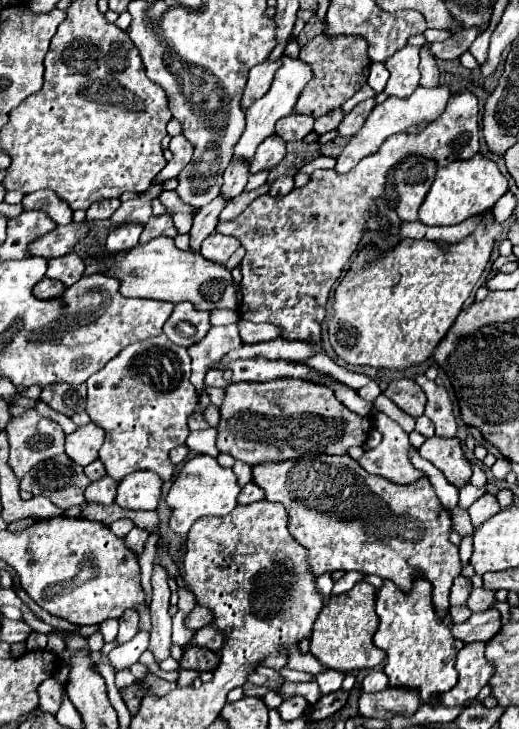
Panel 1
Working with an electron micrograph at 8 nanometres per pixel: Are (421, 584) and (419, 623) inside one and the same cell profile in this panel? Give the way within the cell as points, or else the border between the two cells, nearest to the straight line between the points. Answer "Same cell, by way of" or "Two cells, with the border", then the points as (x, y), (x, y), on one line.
Same cell, by way of (421, 604)

